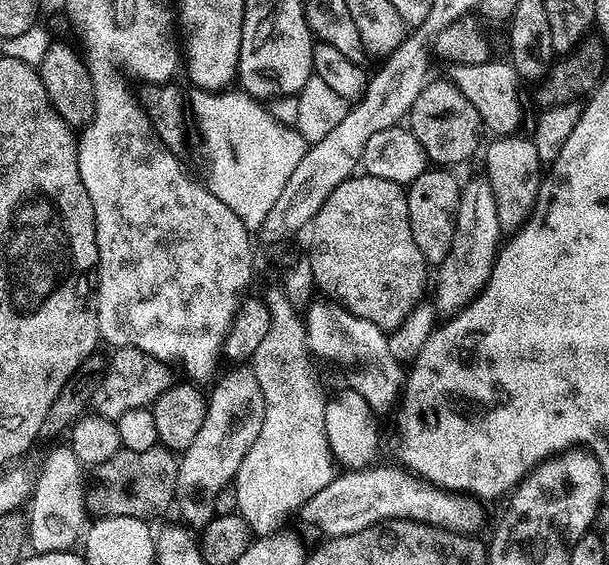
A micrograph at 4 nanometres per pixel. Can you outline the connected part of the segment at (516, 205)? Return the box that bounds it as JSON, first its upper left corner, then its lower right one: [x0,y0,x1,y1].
[485,132,543,228]

